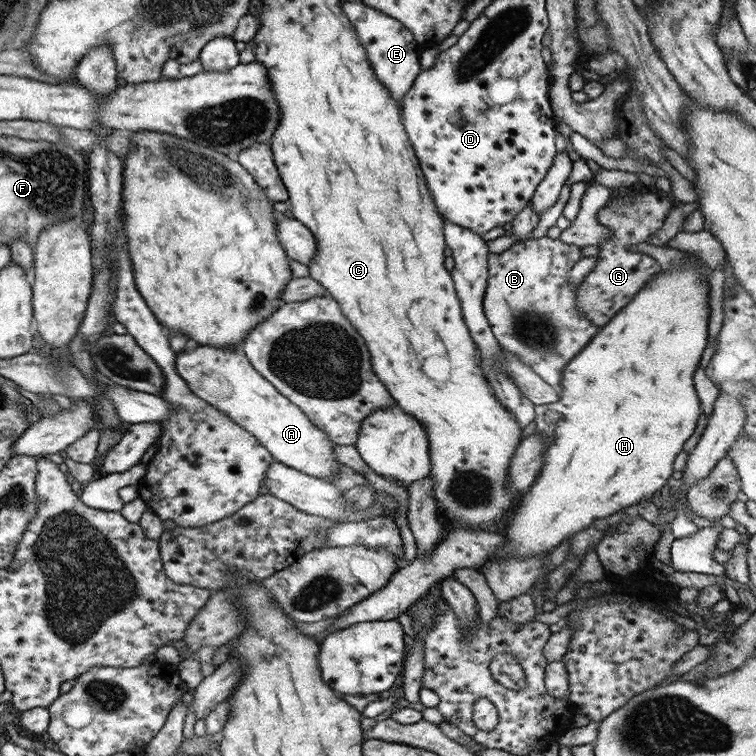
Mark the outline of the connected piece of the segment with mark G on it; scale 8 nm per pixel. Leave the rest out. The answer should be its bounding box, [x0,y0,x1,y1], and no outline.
[575,193,673,328]

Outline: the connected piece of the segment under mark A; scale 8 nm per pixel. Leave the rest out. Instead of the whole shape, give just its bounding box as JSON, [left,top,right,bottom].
[175,342,340,481]

